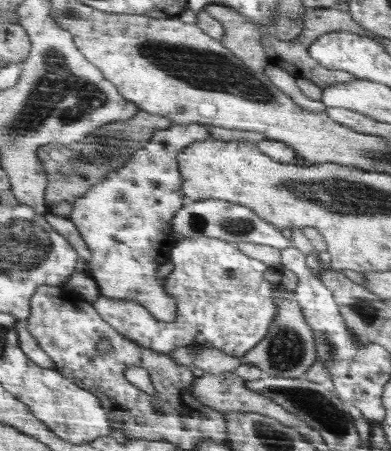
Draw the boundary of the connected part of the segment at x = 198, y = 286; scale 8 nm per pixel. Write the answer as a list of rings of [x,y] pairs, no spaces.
[[[194,235],[190,239],[177,241],[172,249],[170,261],[173,261],[174,268],[163,281],[164,290],[177,300],[177,317],[174,321],[162,323],[145,306],[127,299],[100,295],[91,303],[93,308],[106,322],[114,326],[122,337],[128,337],[130,341],[137,342],[140,346],[148,346],[158,353],[170,353],[174,349],[190,346],[198,335],[202,335],[206,341],[211,342],[213,348],[240,357],[265,339],[269,328],[277,319],[279,305],[275,299],[283,293],[276,283],[272,285],[264,279],[264,271],[267,269],[263,261],[242,253],[235,244],[222,241],[222,238],[205,235]]]

